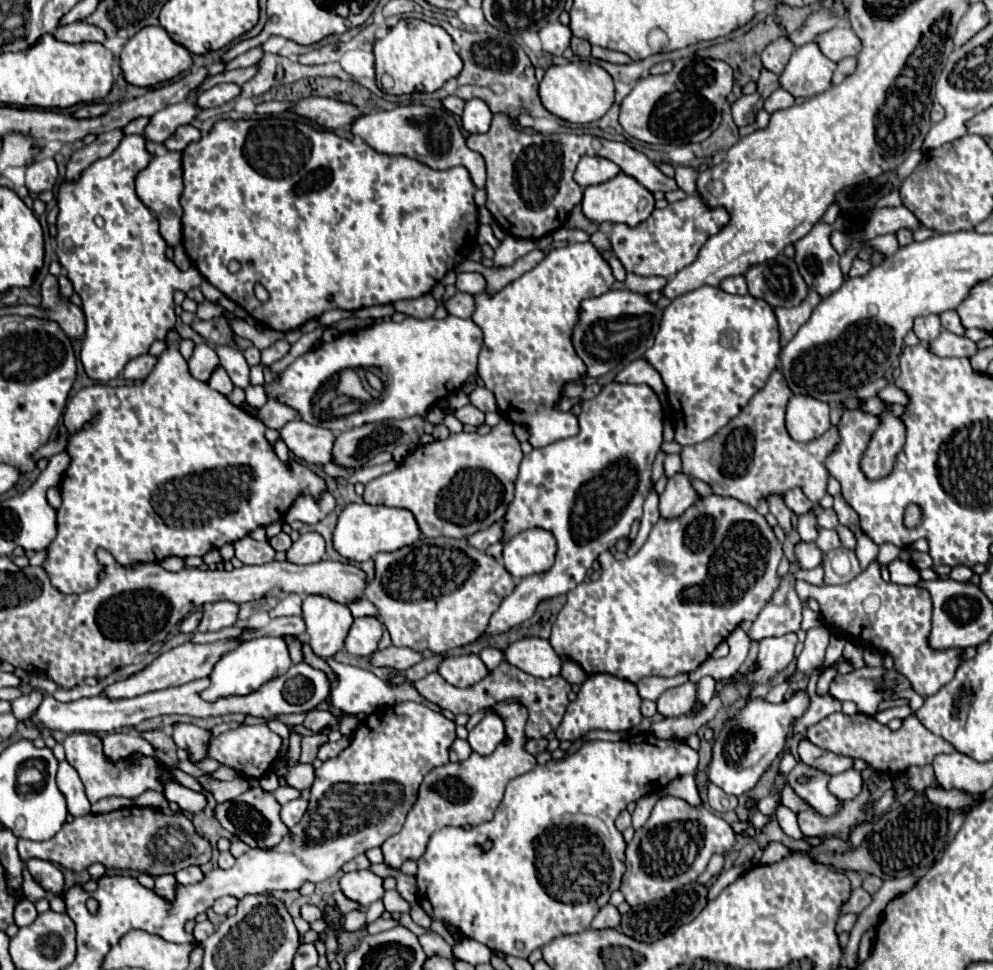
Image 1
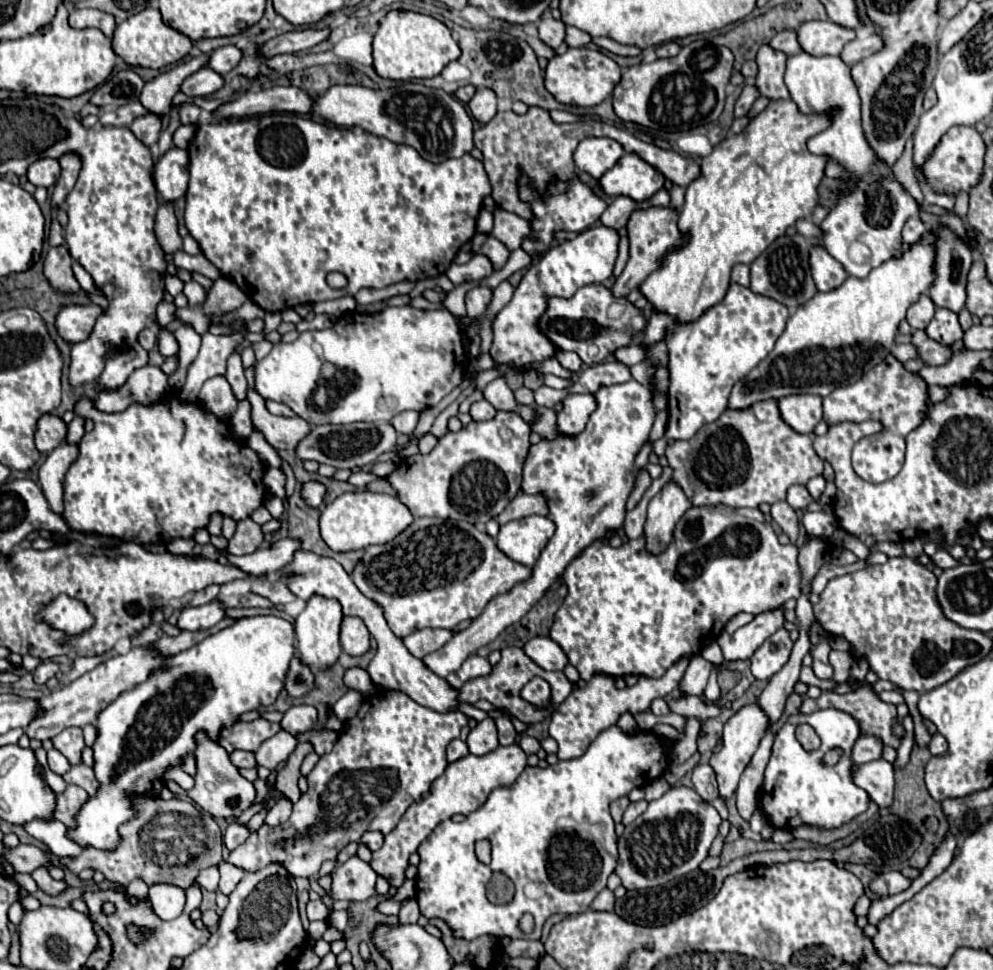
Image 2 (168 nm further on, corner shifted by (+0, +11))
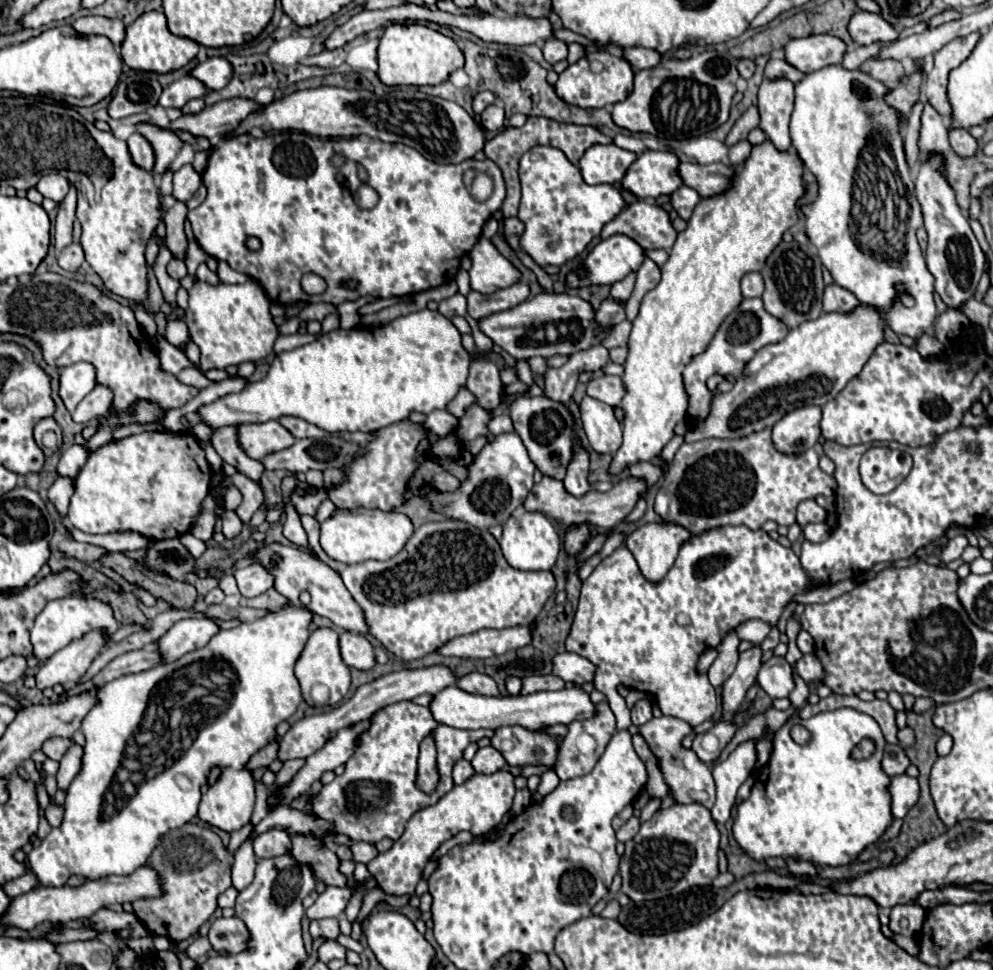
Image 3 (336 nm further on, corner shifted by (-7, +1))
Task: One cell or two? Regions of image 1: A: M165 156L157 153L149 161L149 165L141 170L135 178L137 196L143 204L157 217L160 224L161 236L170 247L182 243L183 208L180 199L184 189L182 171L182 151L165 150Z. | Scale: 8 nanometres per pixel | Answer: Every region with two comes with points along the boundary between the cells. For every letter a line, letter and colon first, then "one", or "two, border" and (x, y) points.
A: one

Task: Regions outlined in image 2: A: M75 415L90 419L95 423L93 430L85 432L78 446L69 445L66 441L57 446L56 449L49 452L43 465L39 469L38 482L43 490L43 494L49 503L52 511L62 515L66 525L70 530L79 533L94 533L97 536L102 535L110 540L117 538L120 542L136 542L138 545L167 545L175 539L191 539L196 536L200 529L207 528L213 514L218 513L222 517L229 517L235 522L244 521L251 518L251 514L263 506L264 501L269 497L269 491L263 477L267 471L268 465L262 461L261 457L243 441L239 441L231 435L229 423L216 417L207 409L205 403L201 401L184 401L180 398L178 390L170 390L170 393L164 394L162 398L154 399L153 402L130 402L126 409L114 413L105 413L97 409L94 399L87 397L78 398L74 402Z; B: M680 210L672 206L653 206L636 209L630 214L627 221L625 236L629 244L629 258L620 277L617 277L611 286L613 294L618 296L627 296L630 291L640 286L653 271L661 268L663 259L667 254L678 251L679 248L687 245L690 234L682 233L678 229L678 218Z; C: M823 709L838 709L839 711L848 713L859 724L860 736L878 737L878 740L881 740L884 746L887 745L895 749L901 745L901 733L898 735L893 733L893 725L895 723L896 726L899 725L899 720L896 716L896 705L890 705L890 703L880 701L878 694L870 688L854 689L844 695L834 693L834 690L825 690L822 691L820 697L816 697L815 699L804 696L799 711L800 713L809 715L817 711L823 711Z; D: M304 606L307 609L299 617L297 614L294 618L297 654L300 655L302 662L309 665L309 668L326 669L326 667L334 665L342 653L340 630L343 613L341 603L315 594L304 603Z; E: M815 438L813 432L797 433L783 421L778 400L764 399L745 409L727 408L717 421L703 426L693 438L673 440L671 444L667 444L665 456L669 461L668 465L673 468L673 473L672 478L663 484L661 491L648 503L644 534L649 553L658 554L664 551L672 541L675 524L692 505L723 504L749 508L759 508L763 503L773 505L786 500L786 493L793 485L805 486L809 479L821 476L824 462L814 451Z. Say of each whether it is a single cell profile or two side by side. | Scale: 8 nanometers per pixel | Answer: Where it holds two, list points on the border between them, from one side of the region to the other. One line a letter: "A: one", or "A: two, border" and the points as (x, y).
A: two, border (78, 446), (77, 455), (64, 476), (62, 514)
B: one
C: one
D: one
E: two, border (671, 478), (680, 486), (692, 504)

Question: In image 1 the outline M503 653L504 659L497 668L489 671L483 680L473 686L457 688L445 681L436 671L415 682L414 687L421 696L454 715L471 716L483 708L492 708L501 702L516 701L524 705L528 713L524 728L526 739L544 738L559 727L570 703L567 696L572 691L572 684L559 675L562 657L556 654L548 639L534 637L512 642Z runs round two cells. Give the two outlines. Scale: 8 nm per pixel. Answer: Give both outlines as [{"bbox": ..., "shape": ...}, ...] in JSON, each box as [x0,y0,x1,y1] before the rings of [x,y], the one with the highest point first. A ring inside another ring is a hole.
[{"bbox":[504,638,562,678],"shape":[[[523,638],[514,641],[504,651],[504,660],[513,667],[527,672],[536,678],[552,678],[558,676],[562,669],[562,657],[544,638]]]},{"bbox":[414,659,572,739],"shape":[[[504,659],[497,668],[489,671],[483,680],[467,688],[457,688],[449,684],[437,671],[414,683],[421,696],[438,704],[440,708],[453,712],[454,715],[471,716],[483,708],[492,708],[501,702],[516,701],[524,705],[528,713],[524,728],[526,739],[544,738],[559,727],[570,703],[567,696],[572,691],[571,685],[561,675],[547,679],[530,676]]]}]

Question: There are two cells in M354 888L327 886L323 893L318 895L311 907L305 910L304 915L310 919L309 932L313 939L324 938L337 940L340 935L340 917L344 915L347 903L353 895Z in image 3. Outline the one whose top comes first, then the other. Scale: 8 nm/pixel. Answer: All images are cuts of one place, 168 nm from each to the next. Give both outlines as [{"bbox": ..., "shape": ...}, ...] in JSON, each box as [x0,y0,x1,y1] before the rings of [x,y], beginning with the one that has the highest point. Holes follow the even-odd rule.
[{"bbox":[304,886,354,922],"shape":[[[327,886],[326,890],[318,895],[313,905],[305,910],[304,915],[311,922],[323,918],[340,918],[344,915],[344,909],[353,891],[354,888],[348,888],[348,886]]]},{"bbox":[309,918,340,940],"shape":[[[323,918],[310,922],[309,932],[313,939],[324,938],[326,940],[337,940],[340,935],[340,918]]]}]

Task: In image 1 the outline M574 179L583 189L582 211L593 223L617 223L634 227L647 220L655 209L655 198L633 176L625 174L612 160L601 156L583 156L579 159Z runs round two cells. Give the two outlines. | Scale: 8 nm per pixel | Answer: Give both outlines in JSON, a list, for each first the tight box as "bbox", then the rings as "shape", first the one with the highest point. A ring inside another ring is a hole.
[{"bbox":[574,156,622,190],"shape":[[[583,156],[577,163],[574,179],[584,190],[612,180],[619,172],[622,172],[621,168],[612,160],[601,156]]]},{"bbox":[582,172,655,227],"shape":[[[619,172],[612,180],[604,184],[589,186],[583,190],[582,211],[593,223],[617,223],[627,224],[634,227],[647,220],[655,209],[655,198],[645,186],[633,176]]]}]

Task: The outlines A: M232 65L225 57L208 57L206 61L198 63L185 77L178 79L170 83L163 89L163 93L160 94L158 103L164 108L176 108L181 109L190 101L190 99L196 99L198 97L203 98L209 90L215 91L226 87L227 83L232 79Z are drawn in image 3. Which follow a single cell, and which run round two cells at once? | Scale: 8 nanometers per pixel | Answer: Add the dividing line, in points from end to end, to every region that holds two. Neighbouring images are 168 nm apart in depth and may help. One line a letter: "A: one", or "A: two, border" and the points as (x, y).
A: two, border (189, 75), (199, 82), (209, 89)

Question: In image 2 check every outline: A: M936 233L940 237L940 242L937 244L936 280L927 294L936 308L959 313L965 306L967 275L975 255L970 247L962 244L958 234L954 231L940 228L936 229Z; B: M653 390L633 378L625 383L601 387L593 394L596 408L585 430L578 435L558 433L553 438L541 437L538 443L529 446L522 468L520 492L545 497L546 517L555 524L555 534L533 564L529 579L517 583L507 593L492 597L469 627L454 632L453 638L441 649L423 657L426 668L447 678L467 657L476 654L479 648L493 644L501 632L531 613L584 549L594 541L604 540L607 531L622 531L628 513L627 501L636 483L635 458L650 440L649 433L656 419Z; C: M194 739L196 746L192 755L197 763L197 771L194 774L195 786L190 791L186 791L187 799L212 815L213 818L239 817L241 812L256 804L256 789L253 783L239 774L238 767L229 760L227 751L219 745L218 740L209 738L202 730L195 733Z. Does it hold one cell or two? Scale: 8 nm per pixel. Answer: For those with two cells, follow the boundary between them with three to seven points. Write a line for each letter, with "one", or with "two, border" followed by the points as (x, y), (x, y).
A: one
B: one
C: one

